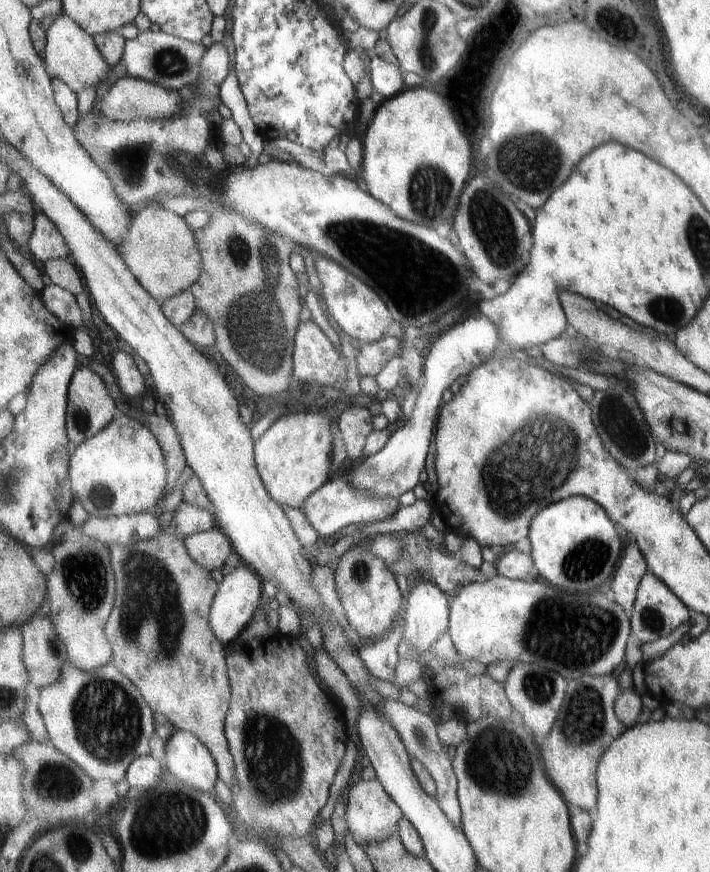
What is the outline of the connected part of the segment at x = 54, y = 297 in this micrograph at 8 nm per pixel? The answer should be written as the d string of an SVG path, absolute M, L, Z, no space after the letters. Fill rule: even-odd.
M54 284L44 287L41 293L48 310L53 310L62 322L66 322L75 330L82 328L84 325L83 313L75 294Z

